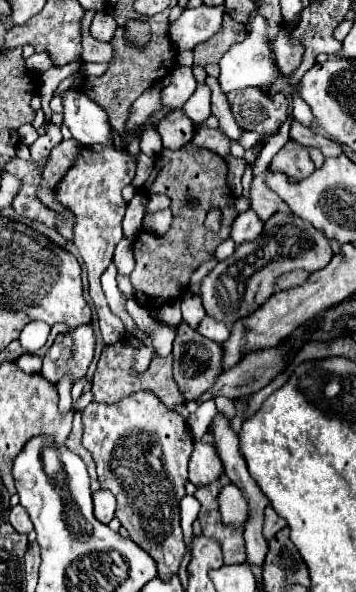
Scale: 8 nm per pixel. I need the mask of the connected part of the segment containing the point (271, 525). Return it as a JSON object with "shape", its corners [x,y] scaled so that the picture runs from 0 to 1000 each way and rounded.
{"shape":[[[753,853],[747,856],[747,877],[742,877],[742,897],[736,897],[742,910],[770,907],[770,900],[781,900],[781,894],[798,894],[798,890],[803,890],[803,883],[792,880],[792,873],[781,873]]]}

